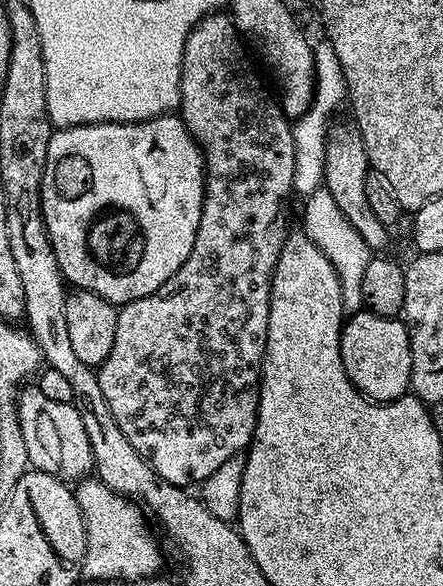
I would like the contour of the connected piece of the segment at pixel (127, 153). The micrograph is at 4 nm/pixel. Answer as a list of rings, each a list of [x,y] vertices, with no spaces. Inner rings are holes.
[[[175,113],[159,114],[156,118],[147,118],[141,122],[95,122],[85,126],[53,129],[50,148],[46,148],[46,168],[42,176],[42,216],[50,244],[54,248],[54,256],[58,260],[58,268],[69,287],[89,290],[113,304],[150,296],[150,292],[162,288],[162,284],[166,284],[166,280],[170,280],[170,276],[174,276],[174,272],[178,272],[178,268],[182,268],[190,256],[190,248],[194,248],[194,236],[198,232],[198,220],[202,220],[203,203],[204,153],[190,136],[186,124]]]

